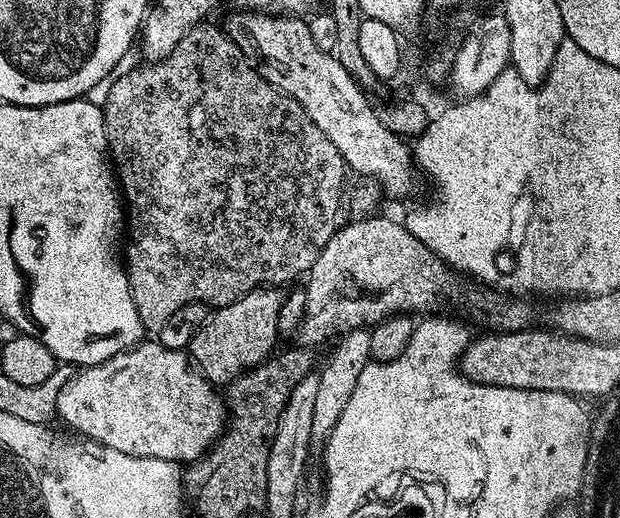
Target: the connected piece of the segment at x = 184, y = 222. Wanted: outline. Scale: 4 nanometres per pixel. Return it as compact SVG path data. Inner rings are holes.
M208 23L195 24L172 48L169 56L141 63L141 68L132 68L129 72L121 71L107 85L108 97L102 100L102 119L104 133L108 135L110 160L122 189L123 203L124 200L128 203L126 279L130 294L134 298L133 305L138 310L138 318L148 330L159 329L160 324L166 322L166 318L170 318L174 310L186 306L186 302L207 304L213 309L225 308L230 302L256 288L281 286L280 284L286 283L291 276L296 276L299 272L307 273L320 259L320 251L338 229L336 219L339 218L340 212L342 216L342 201L346 196L346 165L338 146L334 146L334 142L330 142L330 138L326 138L326 134L322 134L322 130L314 126L314 122L306 114L306 110L302 110L299 102L280 92L273 84L266 82L266 78L260 76L253 61L228 37L223 27L215 28Z

